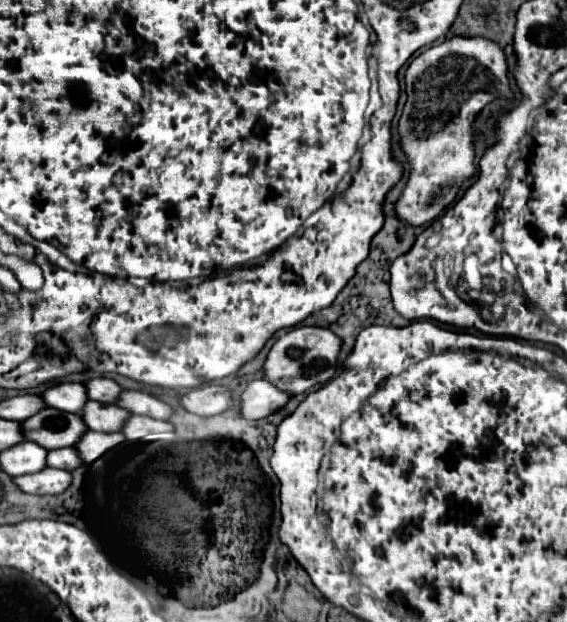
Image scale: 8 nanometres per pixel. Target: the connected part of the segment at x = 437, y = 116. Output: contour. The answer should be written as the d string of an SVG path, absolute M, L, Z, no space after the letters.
M452 38L442 44L436 44L422 52L406 70L406 94L408 100L404 104L402 118L398 122L402 148L408 154L408 162L412 166L406 188L396 202L396 212L402 220L420 226L438 218L456 198L458 188L466 178L474 174L474 150L472 150L472 122L476 114L496 96L512 98L510 84L506 78L506 58L502 48L494 46L494 42L486 42L484 38Z

